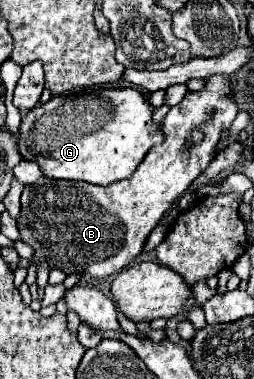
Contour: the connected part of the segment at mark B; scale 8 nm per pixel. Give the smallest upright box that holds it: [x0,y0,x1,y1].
[16,76,238,280]

